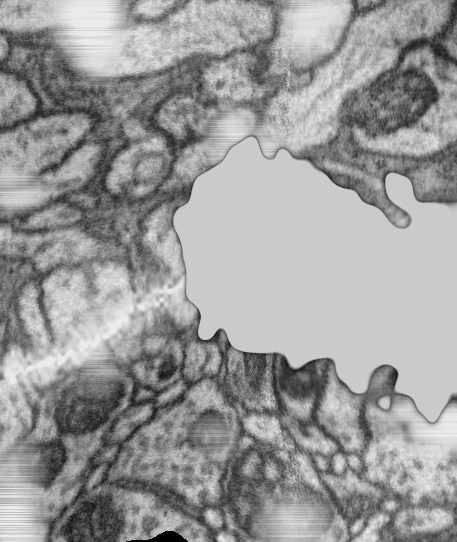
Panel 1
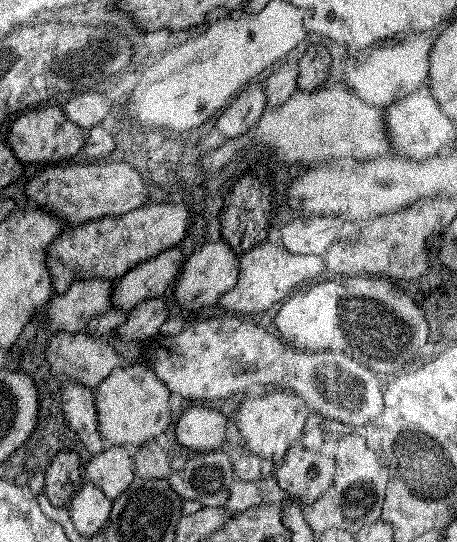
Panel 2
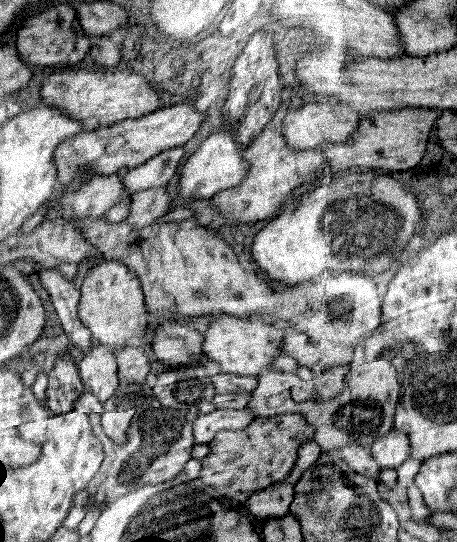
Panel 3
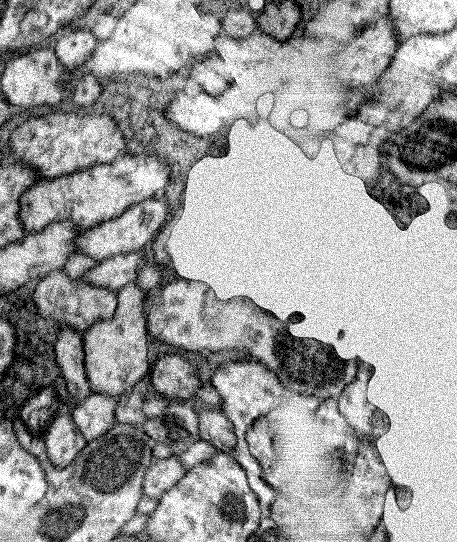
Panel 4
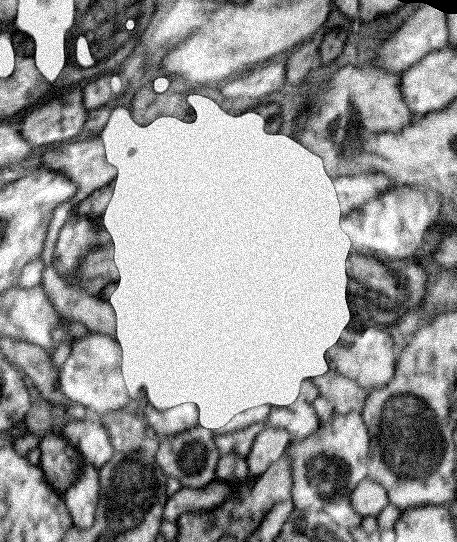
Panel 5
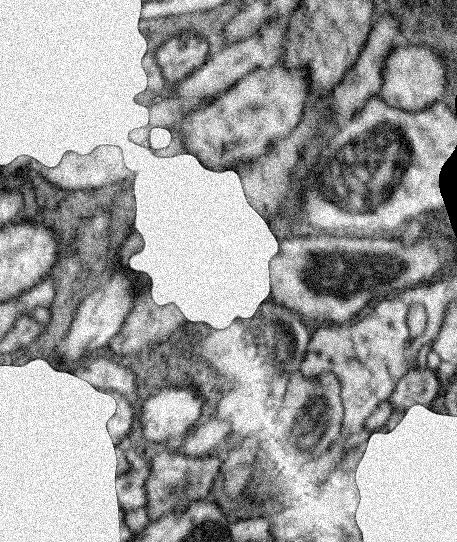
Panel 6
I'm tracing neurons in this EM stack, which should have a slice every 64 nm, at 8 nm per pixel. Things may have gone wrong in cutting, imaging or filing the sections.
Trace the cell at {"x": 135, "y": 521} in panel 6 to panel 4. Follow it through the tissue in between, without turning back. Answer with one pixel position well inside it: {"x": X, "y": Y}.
{"x": 203, "y": 449}

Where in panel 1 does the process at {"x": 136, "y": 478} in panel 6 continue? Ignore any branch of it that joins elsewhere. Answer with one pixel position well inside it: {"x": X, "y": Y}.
{"x": 163, "y": 371}

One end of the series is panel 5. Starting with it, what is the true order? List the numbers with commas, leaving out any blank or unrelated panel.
5, 3, 2, 4, 1, 6

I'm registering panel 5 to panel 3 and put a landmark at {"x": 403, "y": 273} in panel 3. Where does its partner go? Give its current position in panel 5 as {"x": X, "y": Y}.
{"x": 415, "y": 337}

